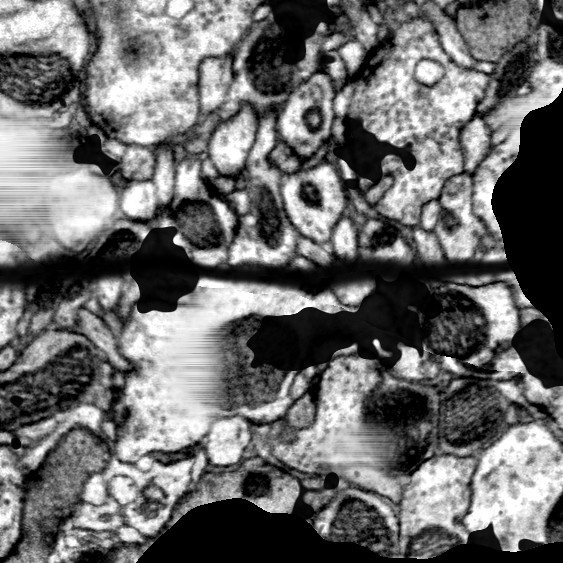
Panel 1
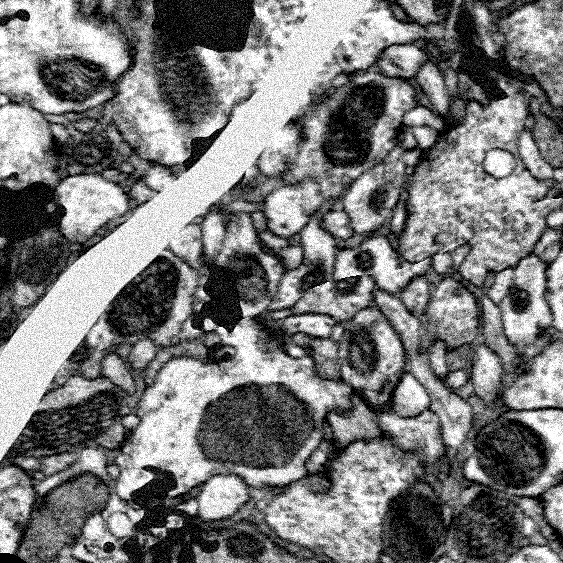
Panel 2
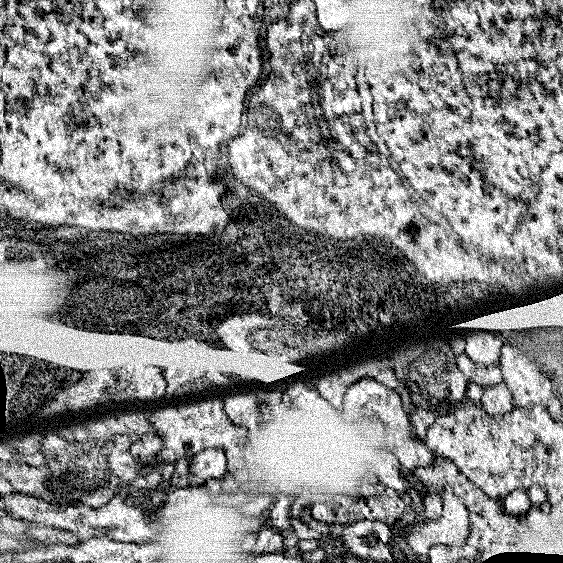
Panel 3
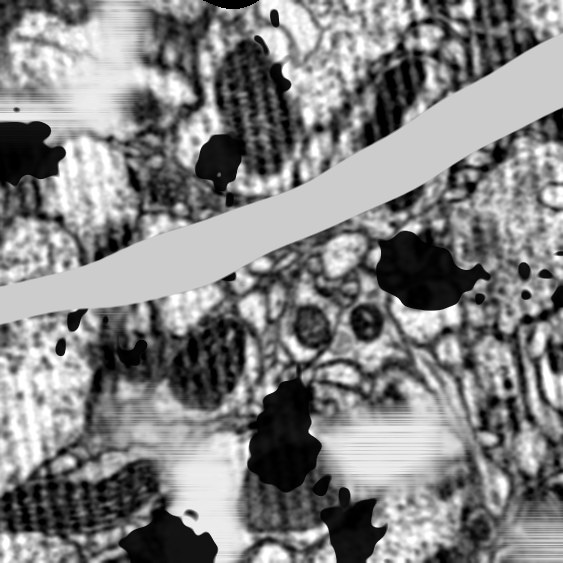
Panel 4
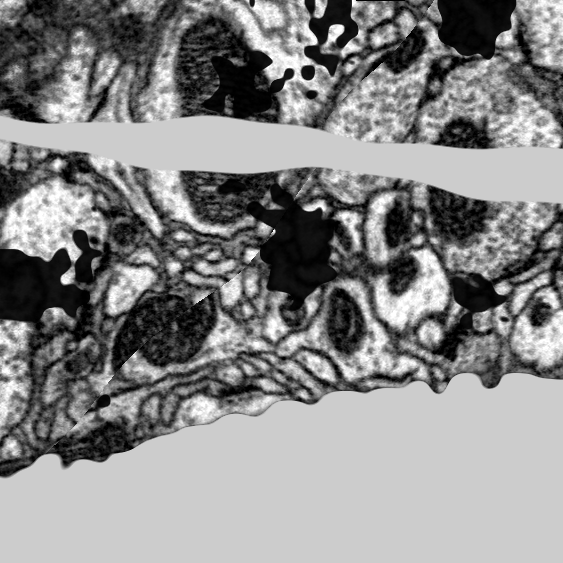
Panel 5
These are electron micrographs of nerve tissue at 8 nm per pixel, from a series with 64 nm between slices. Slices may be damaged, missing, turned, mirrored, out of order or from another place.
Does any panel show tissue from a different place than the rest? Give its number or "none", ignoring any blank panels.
3

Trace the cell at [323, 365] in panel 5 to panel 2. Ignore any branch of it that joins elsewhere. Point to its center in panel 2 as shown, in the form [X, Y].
[321, 326]

